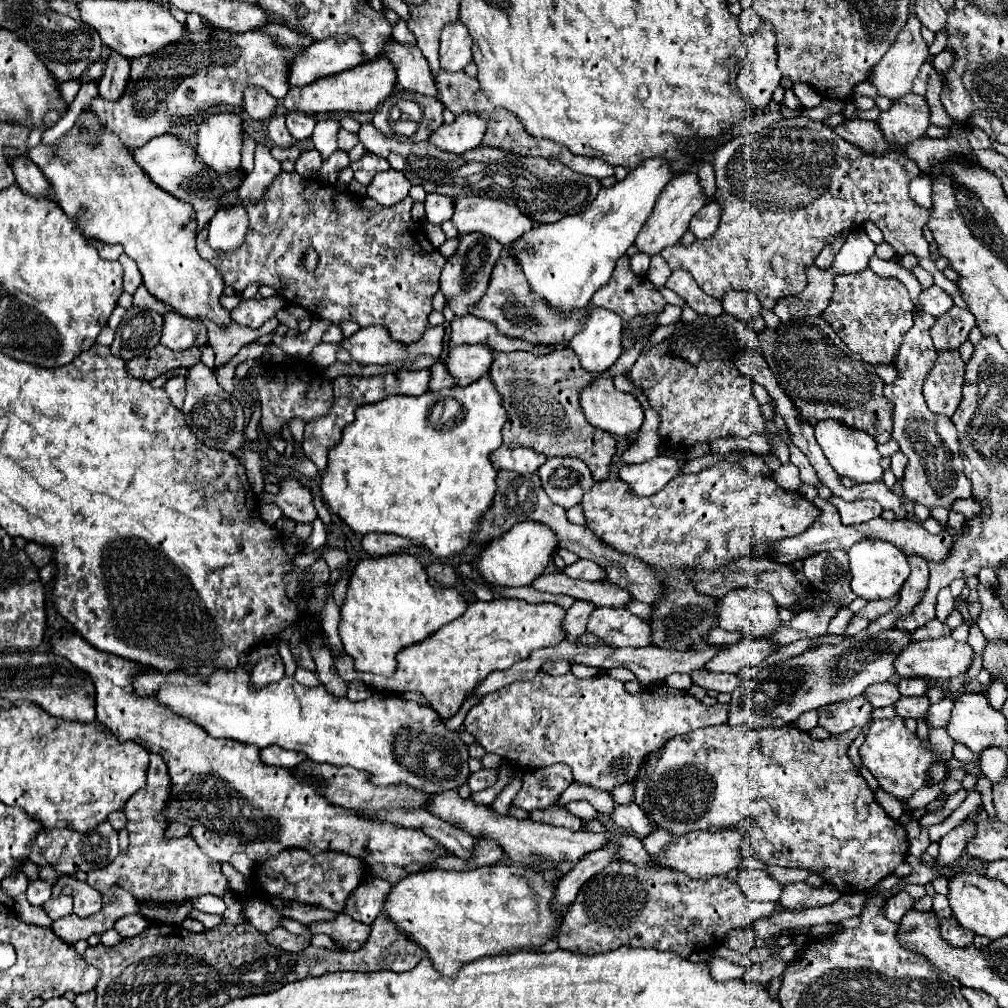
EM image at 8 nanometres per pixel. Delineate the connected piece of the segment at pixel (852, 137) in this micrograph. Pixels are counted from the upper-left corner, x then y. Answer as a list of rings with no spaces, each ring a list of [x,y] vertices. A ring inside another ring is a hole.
[[[846,120],[842,126],[834,128],[838,136],[842,136],[846,142],[852,142],[852,146],[860,146],[864,154],[886,154],[890,150],[888,142],[884,142],[884,136],[880,134],[878,122],[868,120]]]

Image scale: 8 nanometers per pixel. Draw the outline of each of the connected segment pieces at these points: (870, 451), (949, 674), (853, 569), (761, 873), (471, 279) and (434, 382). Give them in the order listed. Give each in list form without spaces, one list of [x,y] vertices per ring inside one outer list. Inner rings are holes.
[[[820,420],[814,426],[814,436],[816,436],[816,442],[820,444],[824,456],[828,458],[830,466],[840,476],[848,476],[856,484],[874,482],[874,480],[882,478],[882,468],[878,464],[880,462],[880,452],[876,450],[876,440],[870,434],[866,434],[862,430],[856,430],[856,428],[850,428],[850,426],[844,426],[836,420]]]
[[[942,636],[942,638],[930,638],[930,640],[920,640],[912,642],[910,646],[904,646],[904,650],[896,656],[894,668],[900,678],[954,678],[958,674],[968,672],[972,660],[972,648],[968,644],[956,642],[952,636]]]
[[[864,540],[864,542],[858,542],[856,546],[852,546],[846,554],[848,554],[850,574],[852,574],[850,588],[854,594],[858,594],[860,598],[866,598],[866,600],[882,600],[882,598],[894,596],[896,592],[900,592],[904,580],[910,574],[906,556],[900,550],[896,550],[896,546],[892,546],[890,542]]]
[[[754,868],[740,870],[738,886],[746,892],[750,900],[756,902],[778,902],[784,888],[766,870],[754,870]]]
[[[464,234],[460,236],[460,244],[454,252],[454,256],[450,256],[444,264],[442,276],[440,276],[440,290],[444,292],[450,308],[454,310],[456,316],[464,316],[468,314],[468,306],[478,302],[486,288],[488,288],[488,280],[490,280],[490,272],[496,264],[496,260],[502,254],[500,242],[496,242],[494,238],[488,238],[486,234]]]
[[[436,362],[432,368],[430,368],[432,376],[430,376],[430,390],[438,392],[442,388],[450,388],[450,386],[456,386],[456,380],[446,372],[444,364],[442,362]]]

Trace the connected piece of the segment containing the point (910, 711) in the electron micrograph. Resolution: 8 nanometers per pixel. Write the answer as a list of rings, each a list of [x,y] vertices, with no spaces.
[[[902,696],[896,704],[894,710],[900,718],[926,718],[926,710],[928,710],[930,702],[926,696]]]

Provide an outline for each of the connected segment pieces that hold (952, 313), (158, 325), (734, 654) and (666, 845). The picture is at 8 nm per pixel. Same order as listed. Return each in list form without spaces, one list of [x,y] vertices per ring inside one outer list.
[[[952,306],[944,316],[938,318],[934,328],[930,330],[936,350],[938,352],[958,350],[968,340],[968,334],[974,326],[976,326],[976,320],[972,318],[970,310]]]
[[[138,306],[128,308],[110,346],[112,354],[122,360],[142,356],[160,342],[162,324],[162,316],[152,310],[142,310]]]
[[[740,640],[732,646],[728,646],[728,650],[722,650],[720,654],[716,654],[710,662],[706,662],[704,670],[706,672],[740,672],[742,668],[748,666],[758,666],[766,656],[770,656],[776,650],[776,646],[772,646],[766,640]]]
[[[652,830],[644,840],[644,848],[648,850],[650,856],[658,858],[664,866],[674,868],[684,872],[686,876],[700,880],[704,876],[726,876],[730,870],[738,870],[744,862],[742,856],[742,844],[746,840],[748,834],[744,834],[744,830],[724,830],[724,832],[690,832],[690,834],[682,834],[682,836],[674,836],[666,830]]]

